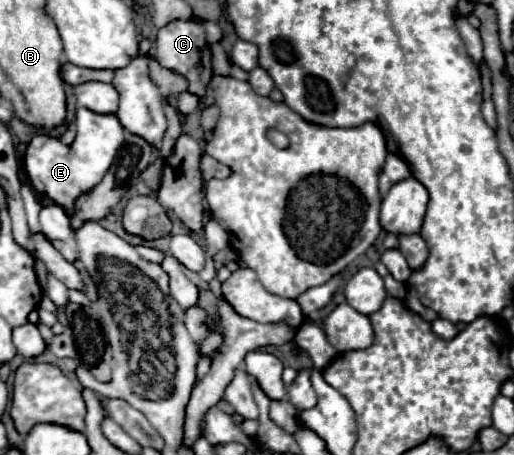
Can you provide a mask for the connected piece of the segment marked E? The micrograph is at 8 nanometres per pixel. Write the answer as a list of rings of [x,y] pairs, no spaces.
[[[78,108],[74,144],[58,146],[58,140],[50,136],[34,136],[28,144],[24,168],[34,190],[48,194],[56,204],[72,210],[74,200],[82,192],[92,190],[102,180],[122,142],[124,142],[124,128],[118,122],[116,114],[96,114],[88,108]]]

